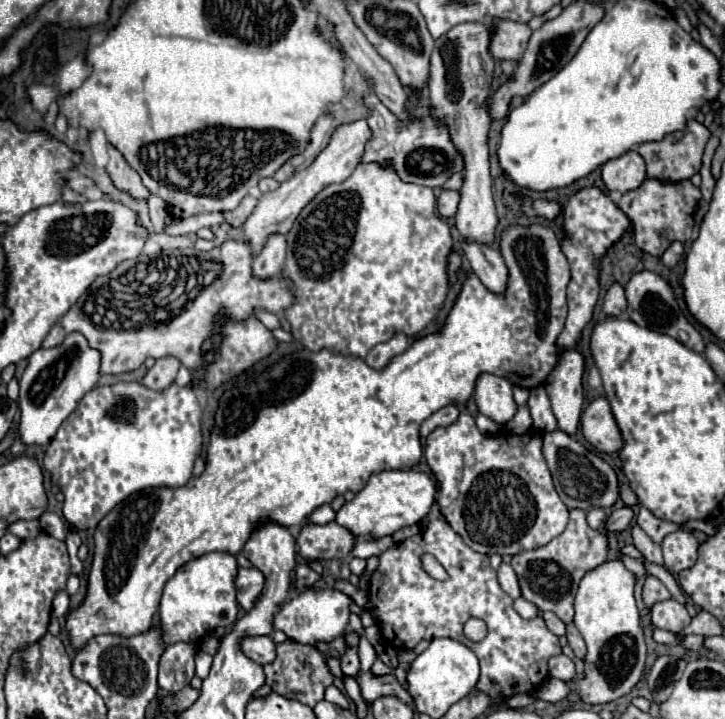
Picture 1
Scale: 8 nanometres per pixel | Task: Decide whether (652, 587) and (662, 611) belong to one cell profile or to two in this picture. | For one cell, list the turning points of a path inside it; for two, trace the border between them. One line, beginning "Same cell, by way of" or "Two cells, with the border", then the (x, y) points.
Two cells, with the border (650, 609), (657, 602), (672, 599)

